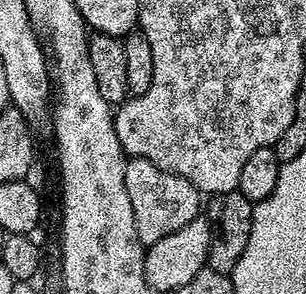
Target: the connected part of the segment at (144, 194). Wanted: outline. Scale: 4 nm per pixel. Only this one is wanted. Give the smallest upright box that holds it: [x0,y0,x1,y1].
[125,157,201,247]

